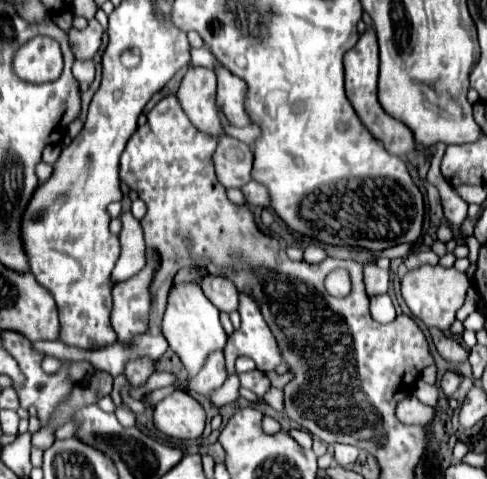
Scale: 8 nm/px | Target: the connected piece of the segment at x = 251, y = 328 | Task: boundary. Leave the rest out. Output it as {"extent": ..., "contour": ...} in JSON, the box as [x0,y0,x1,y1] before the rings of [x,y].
{"extent":[223,292,283,376],"contour":[[[241,292],[237,312],[241,316],[241,328],[227,338],[227,344],[223,348],[227,376],[233,374],[237,356],[249,356],[261,372],[275,370],[275,366],[281,364],[283,358],[279,356],[279,348],[259,312],[259,306],[255,304],[255,300],[251,300],[251,296]]]}

